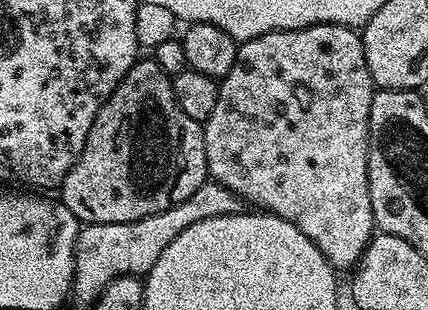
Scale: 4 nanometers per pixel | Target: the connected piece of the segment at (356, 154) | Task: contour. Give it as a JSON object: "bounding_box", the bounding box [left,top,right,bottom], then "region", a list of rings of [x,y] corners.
{"bounding_box":[203,23,376,268],"region":[[[318,23],[312,27],[302,27],[299,31],[265,33],[261,37],[253,37],[249,41],[239,43],[237,61],[233,61],[233,69],[229,69],[226,77],[219,80],[217,105],[203,124],[208,176],[214,182],[225,185],[227,189],[233,189],[233,193],[241,196],[252,208],[276,215],[297,225],[297,229],[301,229],[301,233],[305,233],[305,237],[309,237],[309,241],[313,241],[313,245],[321,249],[321,253],[330,261],[332,267],[354,268],[376,230],[373,205],[369,201],[369,173],[367,172],[367,138],[372,94],[371,74],[367,68],[365,49],[358,30],[332,23]]]}

